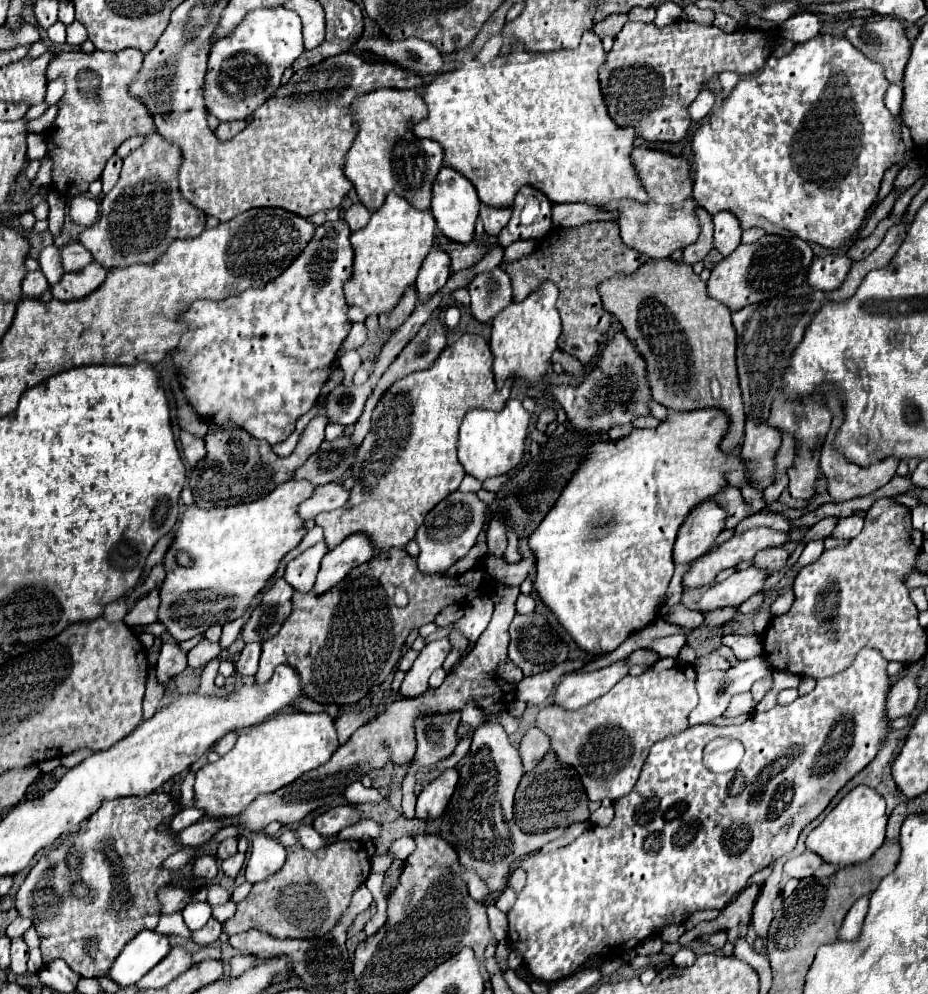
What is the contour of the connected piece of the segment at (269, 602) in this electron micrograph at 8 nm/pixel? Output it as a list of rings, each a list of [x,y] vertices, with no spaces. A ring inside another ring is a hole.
[[[284,578],[276,580],[276,584],[264,596],[262,604],[254,610],[254,614],[242,628],[246,642],[264,642],[266,638],[270,638],[278,632],[278,628],[290,614],[292,592],[294,592],[294,588]]]

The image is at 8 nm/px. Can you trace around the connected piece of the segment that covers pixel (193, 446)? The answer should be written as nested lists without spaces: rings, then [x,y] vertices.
[[[182,430],[180,432],[180,444],[182,444],[182,448],[184,448],[184,456],[188,458],[188,462],[190,462],[190,466],[194,466],[200,458],[204,458],[204,454],[206,454],[206,450],[204,450],[204,440],[200,440],[198,436],[190,436],[190,432],[188,430]]]

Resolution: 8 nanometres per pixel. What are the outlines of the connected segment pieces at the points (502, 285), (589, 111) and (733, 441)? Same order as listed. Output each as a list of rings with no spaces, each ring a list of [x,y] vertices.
[[[494,268],[488,274],[476,276],[470,286],[470,308],[474,318],[480,322],[490,322],[502,306],[508,306],[512,300],[512,286],[510,278],[502,268]]]
[[[586,30],[580,46],[558,52],[530,52],[522,42],[514,42],[508,54],[500,54],[490,62],[472,58],[460,68],[434,76],[422,88],[422,98],[428,106],[428,116],[414,124],[412,132],[418,138],[436,140],[444,148],[444,164],[466,174],[474,184],[482,204],[512,206],[520,186],[530,184],[542,190],[552,204],[588,202],[604,204],[618,198],[634,198],[646,202],[646,192],[630,162],[634,130],[614,126],[606,114],[602,92],[598,86],[598,66],[604,62],[600,38]]]
[[[672,258],[662,260],[648,260],[644,262],[634,274],[614,274],[612,278],[606,278],[598,284],[598,294],[602,298],[602,306],[606,312],[616,316],[616,320],[626,330],[628,338],[632,338],[648,366],[648,380],[652,388],[652,398],[660,404],[664,404],[670,410],[700,410],[700,408],[720,408],[726,410],[730,418],[728,434],[722,438],[720,448],[724,452],[734,450],[734,446],[740,446],[744,438],[744,402],[742,402],[742,390],[738,382],[736,372],[736,330],[732,326],[732,312],[726,304],[714,302],[714,298],[708,296],[706,284],[700,280],[698,274],[694,274],[690,264],[674,262]]]

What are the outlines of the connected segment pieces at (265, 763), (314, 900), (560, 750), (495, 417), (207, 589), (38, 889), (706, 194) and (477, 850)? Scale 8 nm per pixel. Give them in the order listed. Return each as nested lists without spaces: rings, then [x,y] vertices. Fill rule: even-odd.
[[[278,712],[238,736],[236,746],[218,762],[210,762],[196,772],[194,806],[208,818],[240,814],[260,794],[276,792],[302,774],[326,764],[338,748],[334,720],[326,714]]]
[[[334,842],[316,852],[296,848],[288,852],[286,864],[270,878],[256,882],[252,892],[238,902],[236,914],[224,922],[226,934],[256,928],[274,938],[314,938],[330,932],[348,908],[352,892],[368,878],[370,860],[364,842]]]
[[[660,658],[640,676],[628,674],[610,692],[596,698],[594,702],[590,702],[586,708],[578,712],[558,710],[558,706],[542,708],[538,712],[536,726],[540,730],[546,730],[546,734],[550,734],[552,750],[556,752],[558,760],[576,768],[590,800],[602,800],[602,798],[618,800],[634,788],[650,746],[658,740],[664,740],[688,728],[686,718],[690,710],[698,704],[694,680],[696,680],[696,670],[688,662],[682,662],[680,658]]]
[[[512,398],[504,404],[502,410],[486,410],[474,408],[468,410],[464,422],[460,426],[460,440],[458,440],[458,460],[468,474],[476,480],[486,480],[492,476],[506,474],[510,468],[520,464],[524,454],[524,442],[528,434],[530,414],[522,408],[522,402]]]
[[[288,480],[278,490],[272,490],[266,498],[258,502],[228,506],[228,508],[198,508],[188,506],[182,514],[180,522],[176,524],[174,540],[164,556],[166,578],[160,586],[160,608],[158,608],[158,622],[162,622],[178,642],[188,640],[196,634],[206,632],[214,624],[226,624],[238,618],[252,598],[266,586],[270,576],[276,572],[280,560],[300,544],[304,532],[304,522],[296,514],[298,502],[306,500],[312,494],[312,484],[302,480]],[[186,554],[190,558],[188,564],[180,562],[180,556]]]
[[[152,792],[144,798],[126,796],[110,802],[102,802],[78,832],[68,836],[58,848],[44,856],[26,876],[16,896],[16,908],[22,916],[30,918],[40,936],[40,950],[44,962],[50,958],[62,958],[76,974],[84,978],[106,976],[110,962],[118,956],[118,950],[140,930],[154,930],[160,918],[160,906],[156,892],[160,886],[174,884],[176,872],[162,870],[162,862],[180,850],[182,846],[174,840],[174,832],[158,834],[156,826],[176,814],[176,802],[162,792]]]
[[[820,34],[804,44],[798,44],[790,54],[782,58],[770,56],[762,72],[742,78],[728,98],[724,98],[716,110],[698,122],[698,128],[692,136],[692,180],[694,180],[694,200],[702,206],[710,216],[718,212],[730,212],[738,218],[742,230],[758,226],[766,234],[776,236],[796,236],[804,242],[816,242],[826,248],[840,248],[846,246],[854,234],[862,228],[876,196],[880,192],[880,182],[884,172],[892,166],[898,140],[894,136],[894,116],[884,104],[884,96],[890,82],[886,80],[886,70],[882,64],[866,58],[860,54],[846,38],[834,38],[830,34]]]
[[[484,724],[476,728],[472,738],[472,756],[460,768],[460,780],[452,800],[442,816],[440,836],[450,842],[458,852],[462,866],[478,870],[482,880],[490,886],[488,904],[494,904],[494,896],[506,888],[510,864],[518,858],[540,850],[546,842],[558,836],[560,830],[550,830],[542,834],[526,834],[514,822],[514,792],[524,774],[522,760],[516,748],[510,746],[508,736],[500,724]]]

